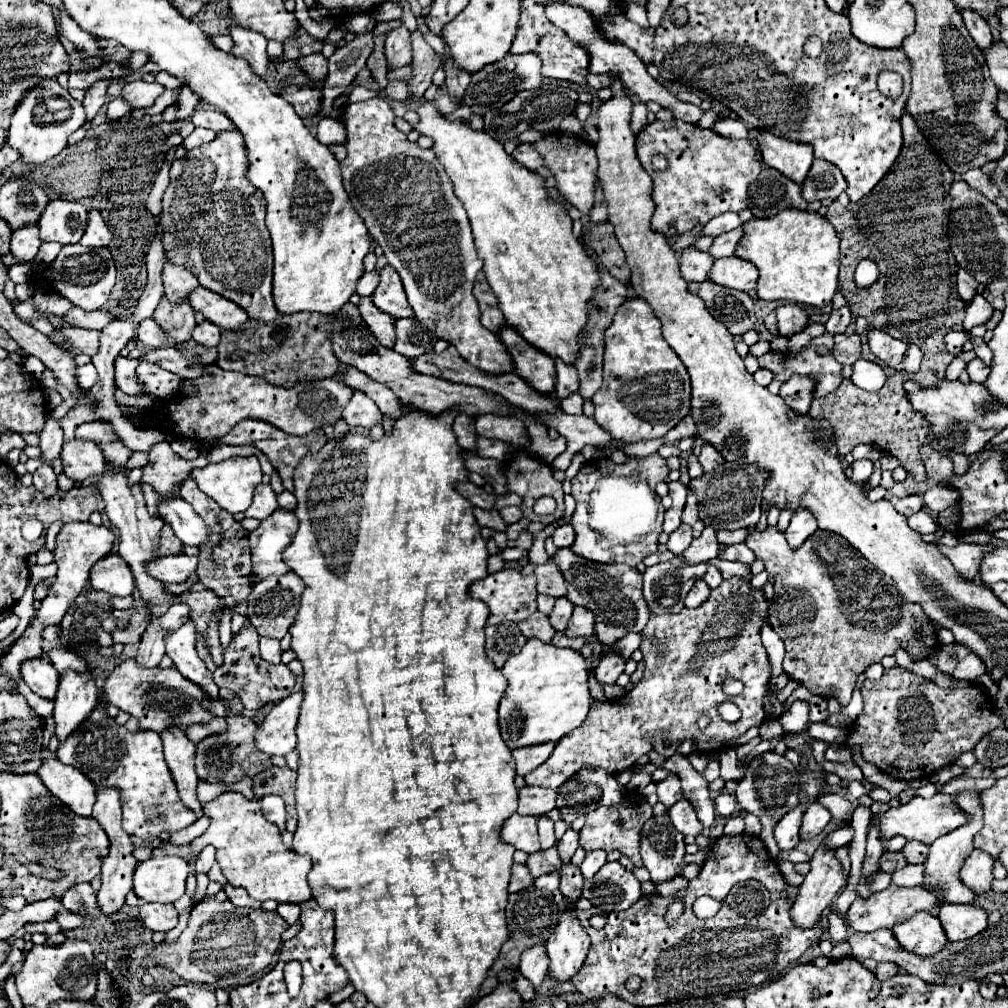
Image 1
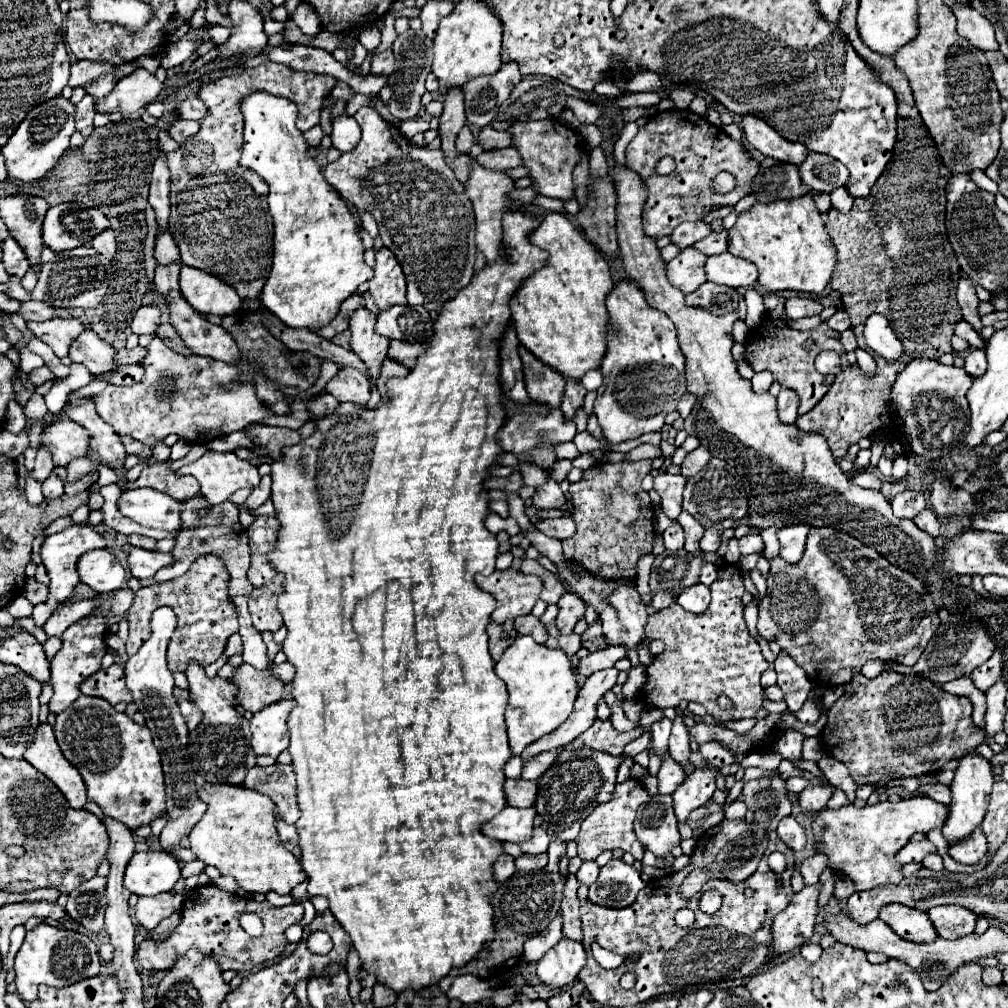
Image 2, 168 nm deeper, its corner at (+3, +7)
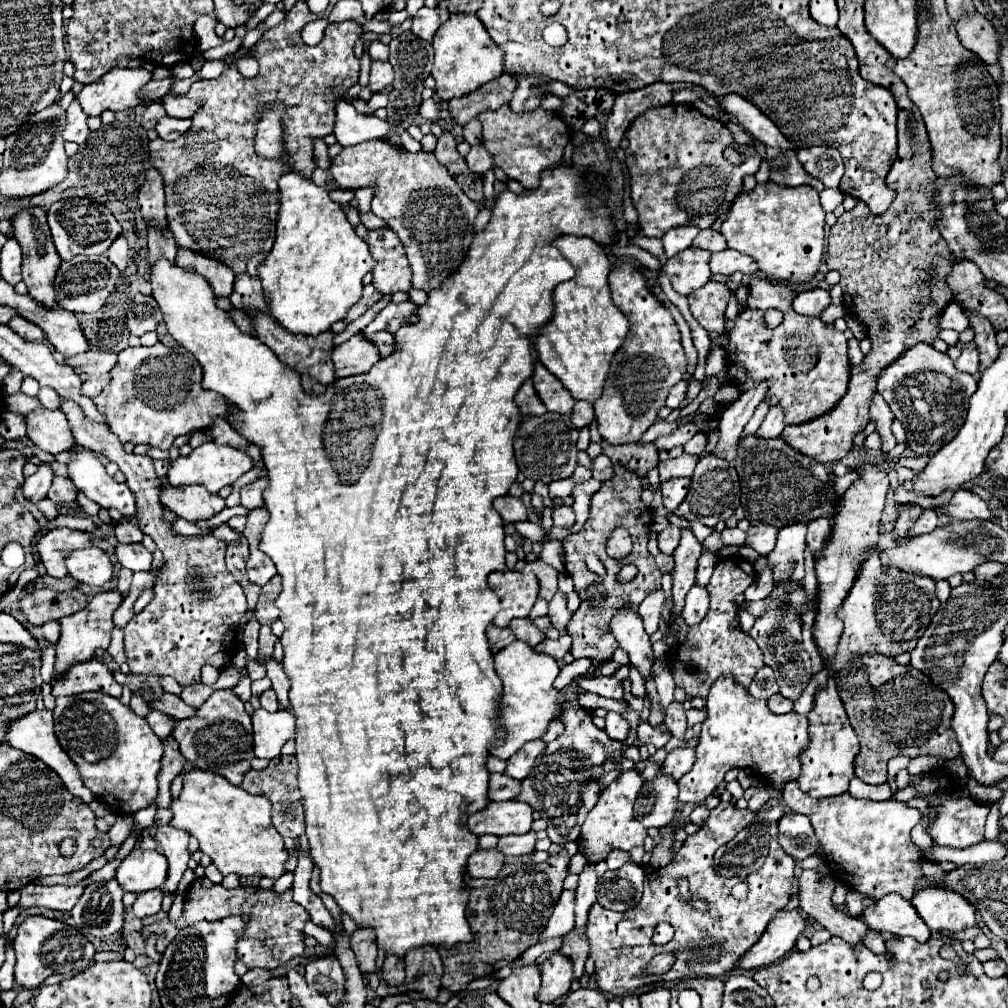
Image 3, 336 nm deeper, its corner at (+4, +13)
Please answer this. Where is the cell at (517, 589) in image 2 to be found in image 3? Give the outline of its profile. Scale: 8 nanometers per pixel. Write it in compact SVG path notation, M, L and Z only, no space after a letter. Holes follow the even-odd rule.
M492 572L488 576L488 586L502 602L502 608L494 618L494 624L500 628L508 626L512 618L526 618L538 598L538 578L530 572Z

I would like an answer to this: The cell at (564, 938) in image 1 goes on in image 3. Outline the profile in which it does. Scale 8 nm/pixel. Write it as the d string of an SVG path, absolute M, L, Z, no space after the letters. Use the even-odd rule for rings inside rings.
M556 952L540 966L542 988L538 992L540 1002L554 1002L570 990L574 978L574 964L562 952Z

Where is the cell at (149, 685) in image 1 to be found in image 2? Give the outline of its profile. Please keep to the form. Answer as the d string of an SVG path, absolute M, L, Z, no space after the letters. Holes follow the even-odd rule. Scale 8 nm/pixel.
M121 664L101 668L99 672L95 672L95 676L89 676L83 682L81 694L105 698L113 706L119 704L119 702L133 702L131 692L125 686L125 676L123 676L123 666Z

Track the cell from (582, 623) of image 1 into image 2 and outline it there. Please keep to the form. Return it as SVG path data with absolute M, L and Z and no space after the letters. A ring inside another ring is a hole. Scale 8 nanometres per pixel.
M565 592L561 596L561 600L557 602L559 614L557 614L557 628L561 634L571 634L573 626L577 624L577 620L583 618L585 614L585 602L571 592Z

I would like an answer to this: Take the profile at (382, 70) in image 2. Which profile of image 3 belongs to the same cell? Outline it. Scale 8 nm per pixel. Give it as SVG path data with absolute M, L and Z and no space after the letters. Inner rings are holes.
M372 60L372 68L370 68L370 88L372 88L372 92L382 90L384 86L390 86L392 80L394 80L392 64L388 60Z

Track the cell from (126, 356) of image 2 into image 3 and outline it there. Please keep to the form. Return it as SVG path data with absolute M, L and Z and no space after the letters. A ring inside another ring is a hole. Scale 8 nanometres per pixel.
M86 352L74 358L66 358L66 364L70 364L72 368L78 368L80 372L86 374L102 374L102 372L110 372L110 368L116 364L118 354L116 352Z

